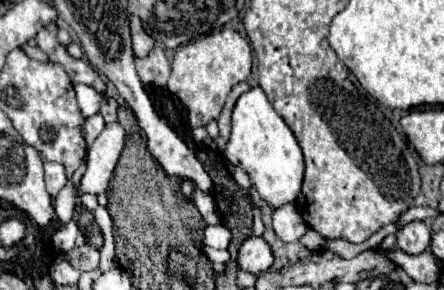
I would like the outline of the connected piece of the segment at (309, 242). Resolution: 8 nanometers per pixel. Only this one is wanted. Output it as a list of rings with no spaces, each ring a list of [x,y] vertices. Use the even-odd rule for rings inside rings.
[[[308,227],[306,233],[300,237],[300,243],[302,243],[306,249],[322,249],[324,243],[326,243],[326,239],[324,239],[320,233],[316,233],[312,227]]]

